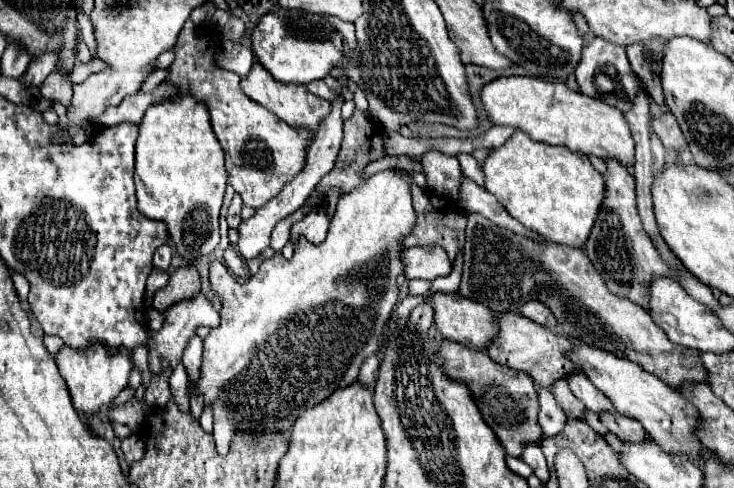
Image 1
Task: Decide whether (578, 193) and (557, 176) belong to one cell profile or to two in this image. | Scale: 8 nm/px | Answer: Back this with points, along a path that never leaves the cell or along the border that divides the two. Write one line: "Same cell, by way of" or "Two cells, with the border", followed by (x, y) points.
Same cell, by way of (571, 182)

